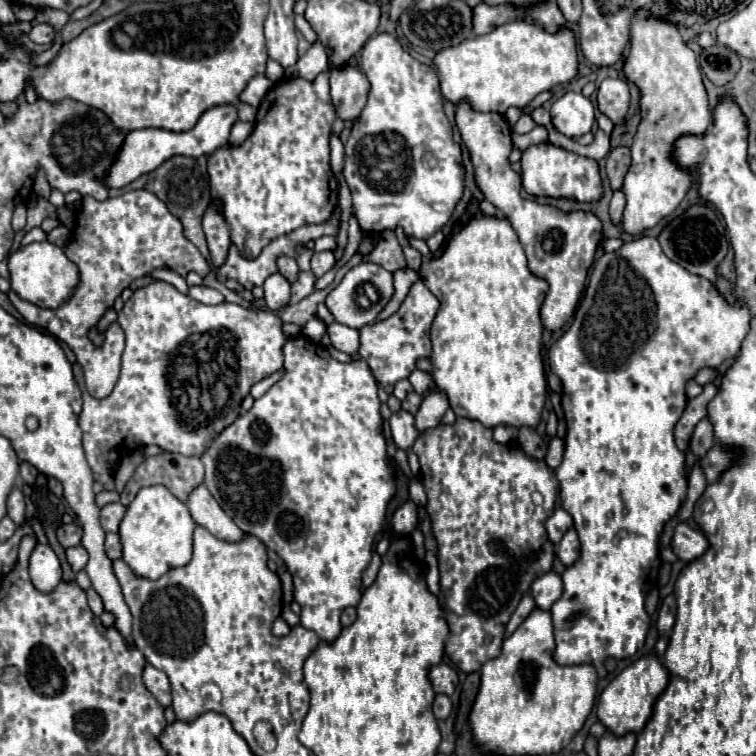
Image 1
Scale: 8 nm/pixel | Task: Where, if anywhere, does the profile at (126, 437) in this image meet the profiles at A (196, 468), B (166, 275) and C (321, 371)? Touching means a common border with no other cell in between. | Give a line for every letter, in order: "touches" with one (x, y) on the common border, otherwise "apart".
A: touches (180, 453)
B: touches (172, 285)
C: touches (217, 436)

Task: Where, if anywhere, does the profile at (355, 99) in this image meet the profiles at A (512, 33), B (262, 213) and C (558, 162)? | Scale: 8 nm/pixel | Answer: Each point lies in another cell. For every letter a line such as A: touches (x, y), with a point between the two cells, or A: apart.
A: apart
B: touches (330, 93)
C: apart

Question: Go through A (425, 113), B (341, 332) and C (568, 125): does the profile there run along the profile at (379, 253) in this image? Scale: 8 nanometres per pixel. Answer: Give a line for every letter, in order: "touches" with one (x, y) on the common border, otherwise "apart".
A: touches (387, 229)
B: apart
C: apart

